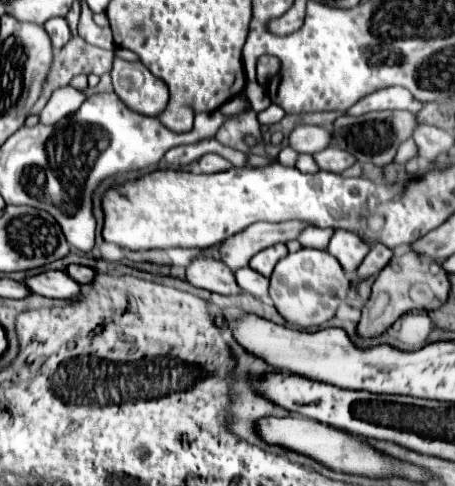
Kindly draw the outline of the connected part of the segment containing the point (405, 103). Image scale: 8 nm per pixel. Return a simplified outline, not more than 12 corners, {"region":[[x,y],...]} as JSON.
{"region":[[385,87],[359,99],[347,115],[407,109],[419,113],[423,103],[403,87]]}

